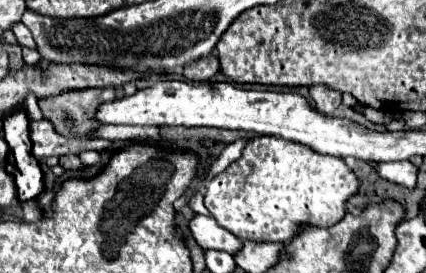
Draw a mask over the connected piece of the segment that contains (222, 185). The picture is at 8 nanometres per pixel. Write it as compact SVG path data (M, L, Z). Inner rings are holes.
M255 137L247 141L241 157L233 161L223 173L215 175L205 187L205 207L211 211L213 219L217 219L219 227L227 229L239 239L253 241L277 241L289 243L293 235L297 235L303 227L331 227L341 221L347 213L345 205L349 197L359 191L359 179L347 167L341 157L321 155L301 143L293 143L281 137Z

